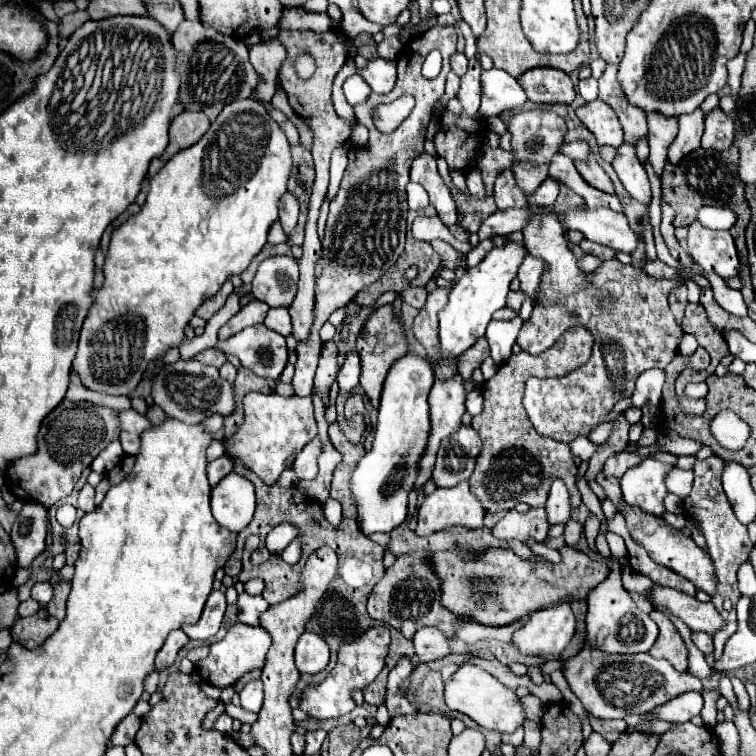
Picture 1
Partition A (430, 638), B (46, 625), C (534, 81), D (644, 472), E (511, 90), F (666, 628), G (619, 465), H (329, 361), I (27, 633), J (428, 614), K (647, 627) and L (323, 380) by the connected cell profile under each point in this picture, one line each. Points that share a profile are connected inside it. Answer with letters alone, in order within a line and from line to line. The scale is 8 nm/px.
A
B I
C
D
E
F
G
H L
J
K

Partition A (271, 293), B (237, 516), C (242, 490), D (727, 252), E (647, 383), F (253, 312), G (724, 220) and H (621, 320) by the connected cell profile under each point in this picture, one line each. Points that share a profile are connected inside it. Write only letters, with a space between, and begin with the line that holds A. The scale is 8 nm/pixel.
A
B C
D
E
F
G
H

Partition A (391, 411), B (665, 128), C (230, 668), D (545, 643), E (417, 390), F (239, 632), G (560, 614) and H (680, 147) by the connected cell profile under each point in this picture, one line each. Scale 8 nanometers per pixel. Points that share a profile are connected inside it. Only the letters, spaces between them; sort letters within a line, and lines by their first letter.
A E
B
C F
D G
H

